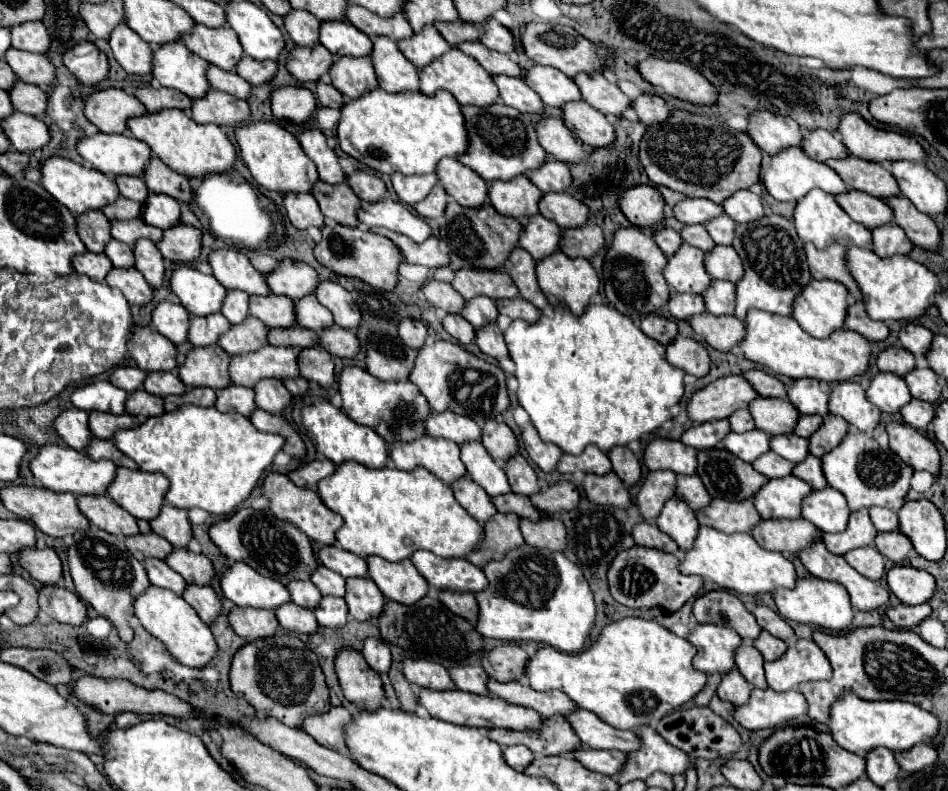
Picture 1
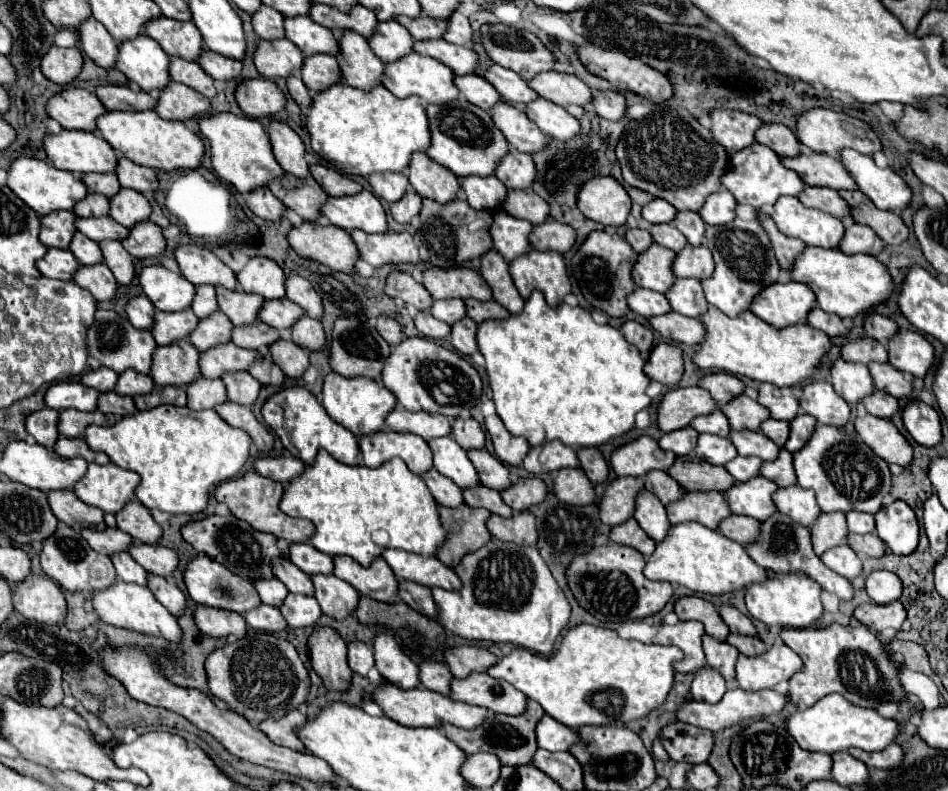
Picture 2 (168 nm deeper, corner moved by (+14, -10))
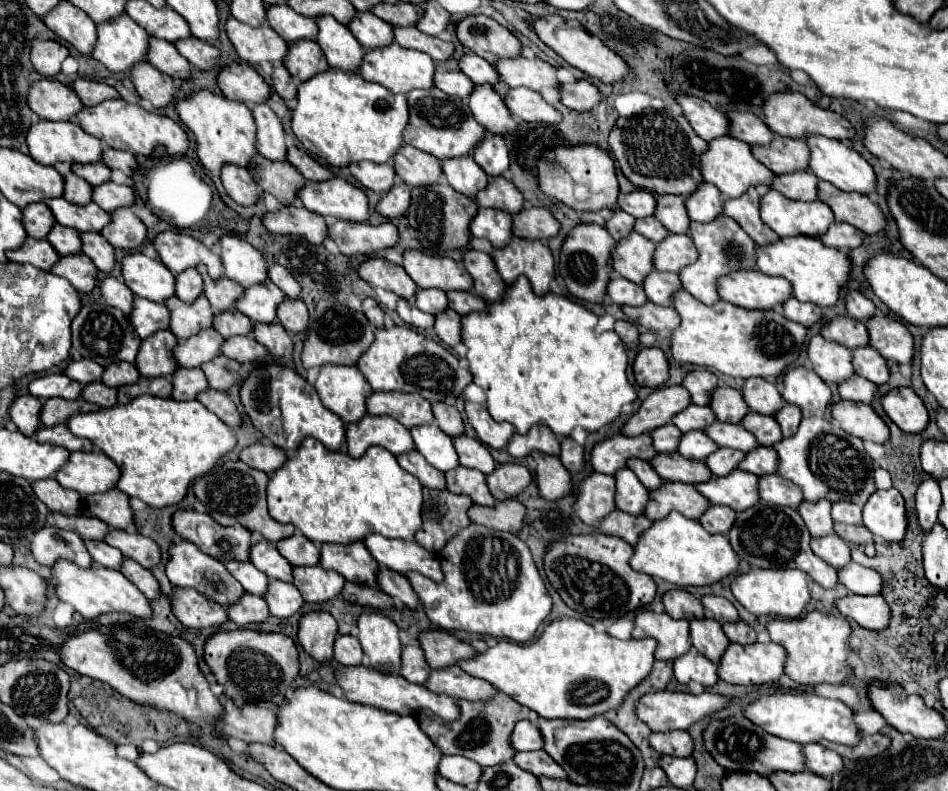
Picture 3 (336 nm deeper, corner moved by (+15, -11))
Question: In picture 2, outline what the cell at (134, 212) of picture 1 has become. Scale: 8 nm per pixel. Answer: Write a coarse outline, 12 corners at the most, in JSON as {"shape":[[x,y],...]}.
{"shape":[[88,194],[74,214],[80,218],[108,216],[110,200]]}

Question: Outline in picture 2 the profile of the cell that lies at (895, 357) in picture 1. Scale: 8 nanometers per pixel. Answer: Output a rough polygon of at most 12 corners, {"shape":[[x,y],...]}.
{"shape":[[872,338],[850,340],[842,348],[846,362],[888,364],[888,350]]}

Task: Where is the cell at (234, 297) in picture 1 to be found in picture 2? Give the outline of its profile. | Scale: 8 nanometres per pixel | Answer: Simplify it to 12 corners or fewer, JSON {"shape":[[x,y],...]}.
{"shape":[[196,286],[192,312],[208,318],[218,312],[214,286]]}

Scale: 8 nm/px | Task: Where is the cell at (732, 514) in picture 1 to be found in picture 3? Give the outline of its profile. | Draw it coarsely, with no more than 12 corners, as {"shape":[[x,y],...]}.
{"shape":[[665,481],[649,491],[645,517],[679,511],[699,519],[709,501],[693,485]]}

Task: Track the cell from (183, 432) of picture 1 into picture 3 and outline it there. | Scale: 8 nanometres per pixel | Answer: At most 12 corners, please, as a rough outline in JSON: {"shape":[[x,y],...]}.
{"shape":[[197,399],[71,415],[119,491],[179,503],[237,443]]}

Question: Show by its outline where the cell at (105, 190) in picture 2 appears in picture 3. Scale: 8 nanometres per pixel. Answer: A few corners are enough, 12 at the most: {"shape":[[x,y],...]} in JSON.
{"shape":[[101,161],[73,163],[71,169],[93,187],[109,181],[111,169]]}

